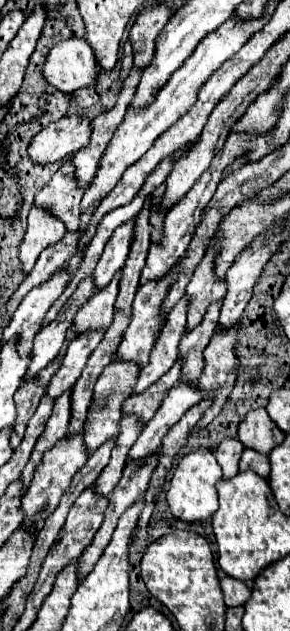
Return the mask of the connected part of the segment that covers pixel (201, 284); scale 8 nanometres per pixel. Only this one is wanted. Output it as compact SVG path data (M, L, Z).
M211 247L205 253L203 261L195 269L195 273L185 289L185 297L189 299L185 333L189 333L193 327L197 327L197 323L201 323L207 307L211 303L215 303L217 299L223 299L223 295L225 295L223 281L215 281L215 275L213 275L213 255L215 253L217 253L217 247Z

